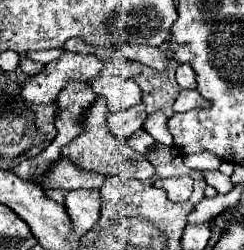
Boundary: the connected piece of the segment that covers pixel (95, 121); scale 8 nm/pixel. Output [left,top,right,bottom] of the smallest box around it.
[61,97,155,179]

